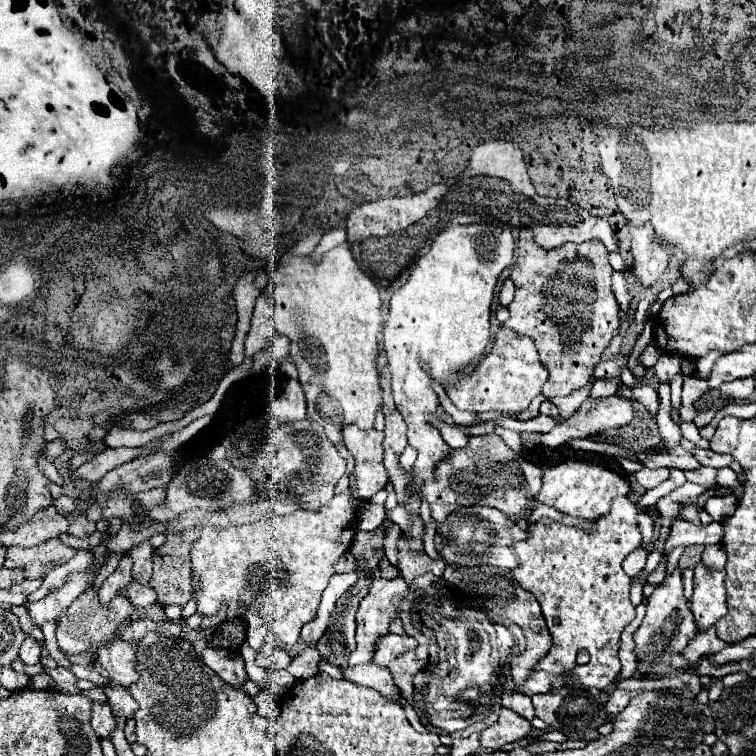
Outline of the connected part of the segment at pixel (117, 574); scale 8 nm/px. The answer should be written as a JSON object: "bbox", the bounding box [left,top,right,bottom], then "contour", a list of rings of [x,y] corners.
{"bbox":[99,556,133,606],"contour":[[[125,556],[119,562],[119,568],[105,580],[103,588],[99,590],[99,598],[103,602],[103,606],[109,606],[111,598],[115,598],[115,594],[119,594],[119,590],[127,590],[127,586],[133,582],[131,576],[131,558]]]}

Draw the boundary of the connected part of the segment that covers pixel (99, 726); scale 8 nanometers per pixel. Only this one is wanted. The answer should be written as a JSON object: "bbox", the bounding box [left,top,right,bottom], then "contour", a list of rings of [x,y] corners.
{"bbox":[91,702,117,740],"contour":[[[93,702],[93,718],[91,718],[91,726],[93,730],[105,738],[111,740],[111,732],[117,728],[117,720],[111,714],[111,708],[107,704],[97,704]]]}

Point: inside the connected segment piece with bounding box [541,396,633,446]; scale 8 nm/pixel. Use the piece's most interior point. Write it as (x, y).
(594, 416)

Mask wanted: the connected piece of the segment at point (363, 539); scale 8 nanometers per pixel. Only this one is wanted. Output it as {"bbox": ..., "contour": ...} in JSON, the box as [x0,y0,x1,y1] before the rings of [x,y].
{"bbox":[349,528,387,578],"contour":[[[375,528],[375,530],[359,530],[356,532],[349,552],[355,556],[357,566],[361,570],[367,570],[371,578],[379,576],[379,562],[385,556],[383,544],[385,544],[387,532],[385,528]]]}

